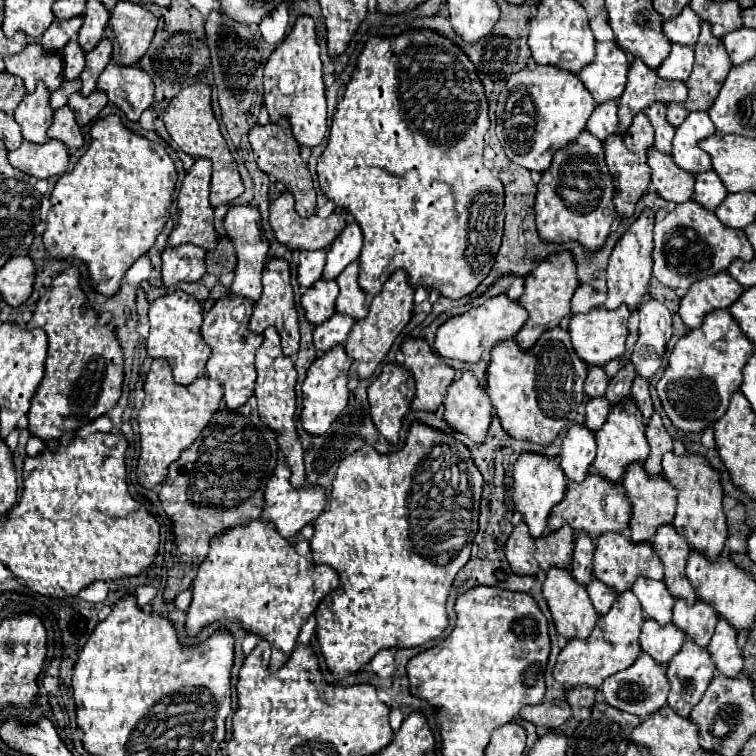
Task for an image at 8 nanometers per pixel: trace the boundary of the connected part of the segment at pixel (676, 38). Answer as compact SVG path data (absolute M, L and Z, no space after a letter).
M686 6L684 12L680 12L674 20L666 20L662 30L670 42L694 46L700 36L700 22L702 18L692 8Z

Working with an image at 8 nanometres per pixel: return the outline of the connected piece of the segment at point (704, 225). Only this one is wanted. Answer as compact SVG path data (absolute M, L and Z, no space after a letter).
M694 200L676 204L654 226L654 250L652 250L654 276L668 288L688 290L696 280L726 270L734 258L742 258L746 262L754 258L754 250L748 244L744 230L726 228L714 216L714 212L706 212Z

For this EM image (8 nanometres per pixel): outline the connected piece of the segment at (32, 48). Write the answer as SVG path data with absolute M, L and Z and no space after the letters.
M40 42L28 44L20 54L8 56L6 72L20 76L26 84L26 92L34 92L36 82L42 80L50 92L54 92L64 76L62 76L62 58L58 52L46 52Z

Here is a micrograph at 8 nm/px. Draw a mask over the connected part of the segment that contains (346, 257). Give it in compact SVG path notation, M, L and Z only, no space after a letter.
M350 222L330 244L322 278L326 278L326 280L336 278L350 262L358 260L360 248L362 248L362 230L360 230L358 222Z

